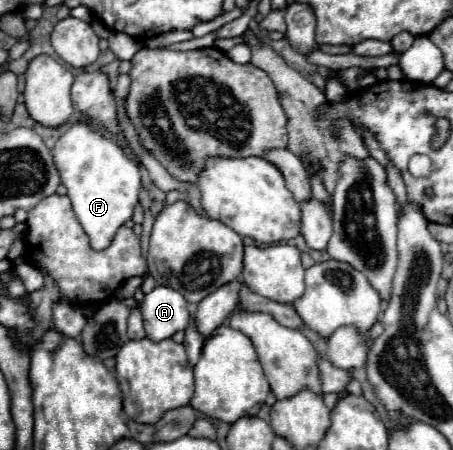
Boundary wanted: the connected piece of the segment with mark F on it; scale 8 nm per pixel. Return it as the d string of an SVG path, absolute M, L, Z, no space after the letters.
M88 122L74 124L52 148L56 168L60 170L60 182L68 190L74 214L90 238L94 250L110 246L116 230L124 226L138 204L142 188L140 166L124 154L124 150L106 134L94 132Z

